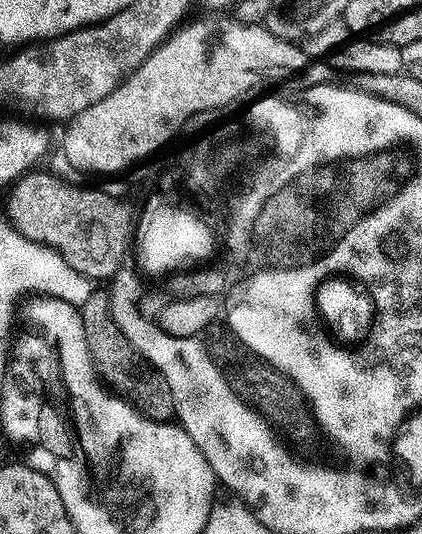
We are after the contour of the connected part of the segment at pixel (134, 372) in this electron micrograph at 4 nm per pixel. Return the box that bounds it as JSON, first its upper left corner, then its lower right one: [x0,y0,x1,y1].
[79,290,175,421]

